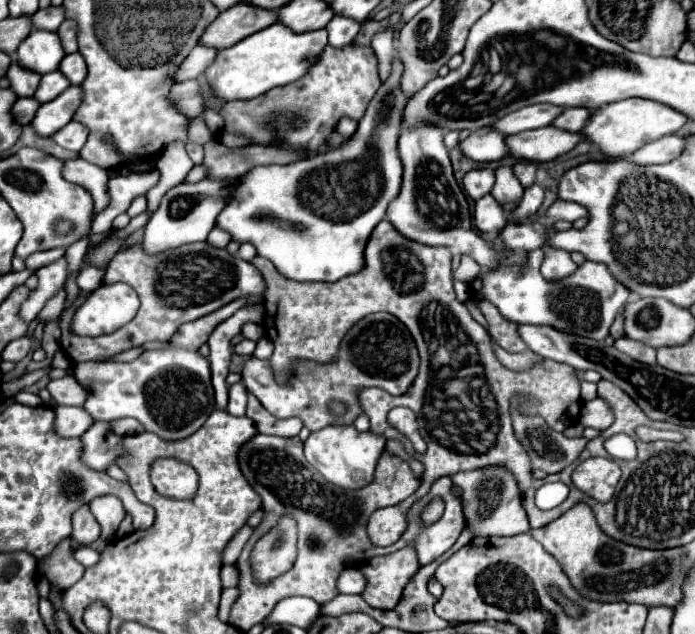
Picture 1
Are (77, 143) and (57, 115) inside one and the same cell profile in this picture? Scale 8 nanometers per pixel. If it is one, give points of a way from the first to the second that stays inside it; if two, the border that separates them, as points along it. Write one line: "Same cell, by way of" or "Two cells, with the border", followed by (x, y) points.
Two cells, with the border (52, 138), (54, 133), (57, 133), (64, 125), (73, 120)

